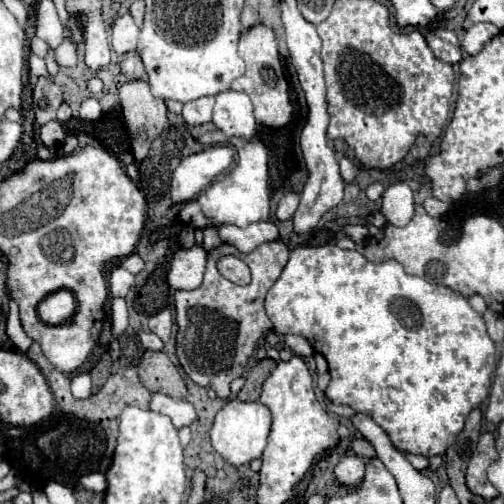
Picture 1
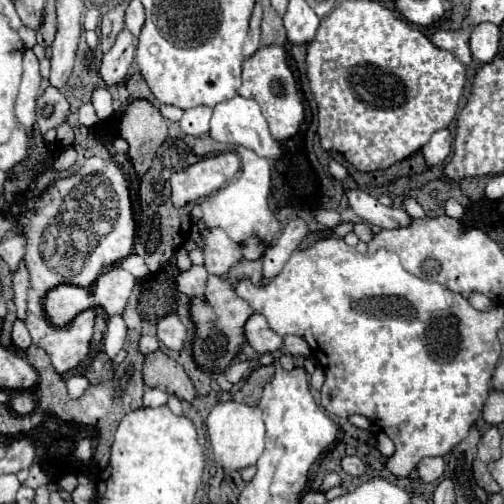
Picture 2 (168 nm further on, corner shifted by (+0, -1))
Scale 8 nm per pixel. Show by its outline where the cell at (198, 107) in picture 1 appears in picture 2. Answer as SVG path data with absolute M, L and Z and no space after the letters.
M196 106L184 112L180 120L180 128L190 136L204 136L208 134L208 122L210 122L212 110L208 106Z

